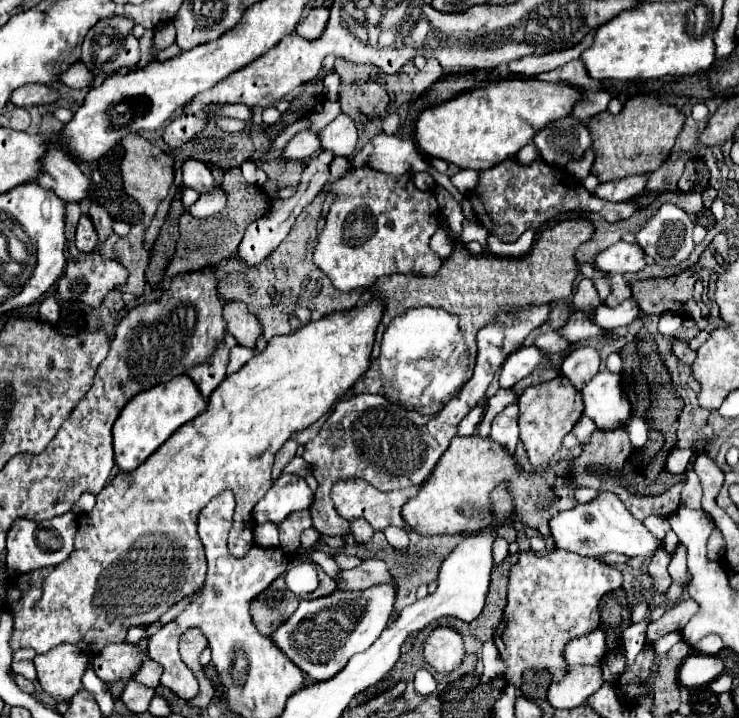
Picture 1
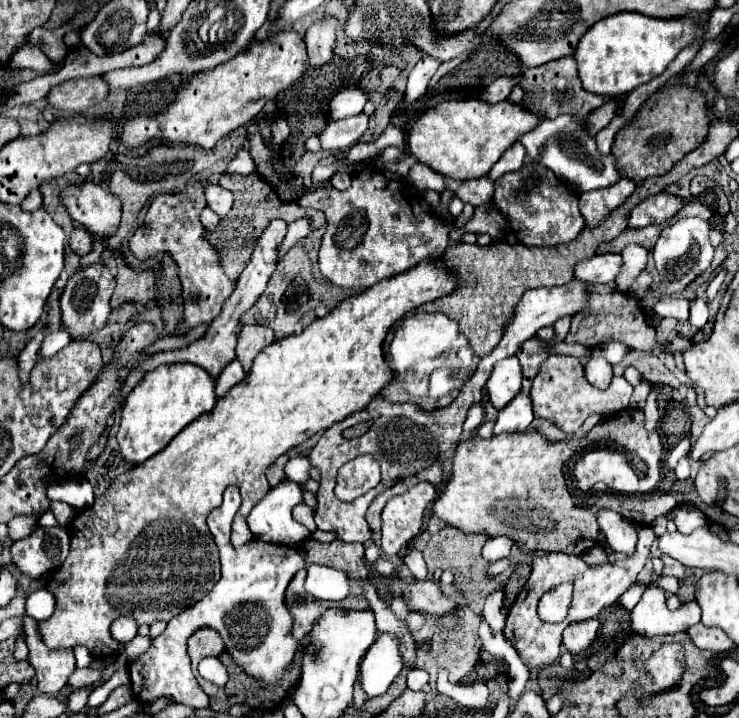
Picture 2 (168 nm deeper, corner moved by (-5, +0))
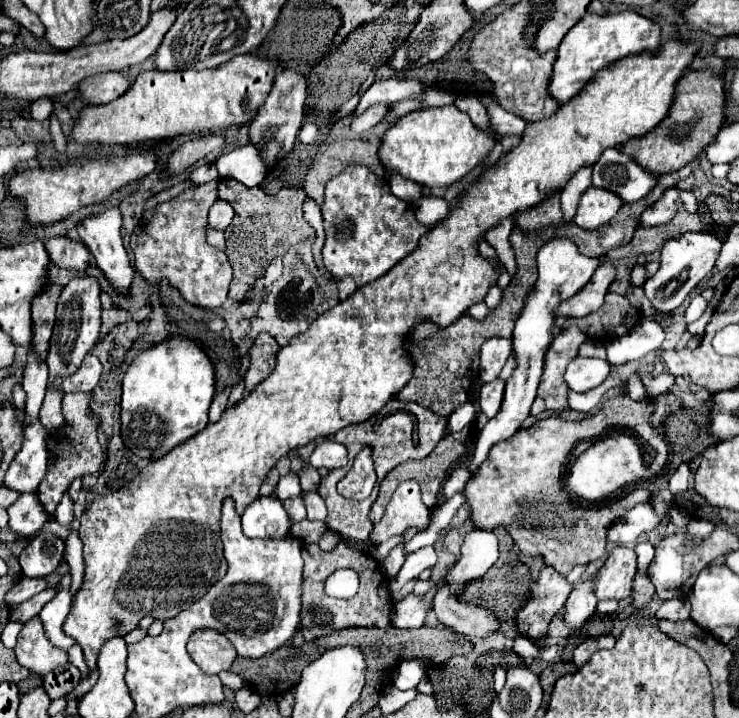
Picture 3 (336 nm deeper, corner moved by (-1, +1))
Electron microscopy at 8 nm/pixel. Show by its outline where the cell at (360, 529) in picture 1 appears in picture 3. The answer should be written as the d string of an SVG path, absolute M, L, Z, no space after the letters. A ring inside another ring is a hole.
M445 435L445 437L439 441L437 449L433 449L433 453L431 453L429 457L425 457L425 459L421 459L421 461L407 461L407 463L401 463L399 467L395 467L393 471L389 471L387 477L381 481L377 501L371 505L371 511L369 511L371 523L379 523L381 515L383 515L383 511L385 511L385 505L389 503L389 497L393 495L393 491L397 489L397 485L399 485L401 481L405 481L405 479L415 479L415 481L419 481L425 505L427 505L427 507L435 507L435 505L437 505L439 489L441 489L445 477L449 475L449 471L453 469L453 465L455 465L455 463L461 459L461 455L465 455L465 453L467 453L467 447L465 447L463 443L457 443L451 435Z

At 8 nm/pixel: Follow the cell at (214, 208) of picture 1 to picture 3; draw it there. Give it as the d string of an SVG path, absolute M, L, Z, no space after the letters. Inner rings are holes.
M207 225L207 243L223 251L223 249L225 249L225 237L223 237L223 231L217 231L217 229L213 229L211 225Z

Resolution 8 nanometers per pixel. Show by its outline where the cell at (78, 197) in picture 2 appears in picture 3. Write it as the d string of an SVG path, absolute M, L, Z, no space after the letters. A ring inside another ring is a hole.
M109 207L105 213L85 217L83 221L77 223L77 233L79 233L81 241L93 253L97 267L107 275L115 293L127 293L131 279L133 279L133 269L129 265L129 257L127 257L127 251L123 249L123 241L121 241L121 233L119 233L121 223L123 223L123 217L121 217L119 207Z

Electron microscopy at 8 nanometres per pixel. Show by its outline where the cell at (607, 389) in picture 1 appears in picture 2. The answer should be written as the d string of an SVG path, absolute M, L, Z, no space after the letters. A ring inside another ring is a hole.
M591 358L591 360L587 360L583 370L585 370L587 382L591 386L595 386L595 388L605 390L611 384L613 372L611 372L611 364L605 362L605 358Z

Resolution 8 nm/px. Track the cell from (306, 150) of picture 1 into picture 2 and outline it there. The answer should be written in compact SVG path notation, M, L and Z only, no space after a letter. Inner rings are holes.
M359 114L353 118L329 122L327 128L319 134L323 150L345 150L361 140L367 130L367 114Z

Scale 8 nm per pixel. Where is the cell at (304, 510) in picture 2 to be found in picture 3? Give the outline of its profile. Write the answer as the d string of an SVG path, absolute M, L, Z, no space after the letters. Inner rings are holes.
M301 497L287 499L287 501L283 501L283 505L285 505L285 511L289 513L289 517L291 517L293 523L299 523L299 521L303 521L303 519L307 517L307 513L305 513L305 505L303 505Z

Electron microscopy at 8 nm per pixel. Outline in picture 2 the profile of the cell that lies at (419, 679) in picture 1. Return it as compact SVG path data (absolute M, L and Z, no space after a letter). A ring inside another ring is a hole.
M411 670L407 674L407 688L409 690L421 690L425 684L429 684L429 674L425 670Z

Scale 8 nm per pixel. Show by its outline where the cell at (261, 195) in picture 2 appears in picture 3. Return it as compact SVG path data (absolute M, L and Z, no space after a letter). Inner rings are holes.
M219 179L218 196L229 201L235 209L235 217L225 229L225 253L229 255L229 263L233 267L229 297L233 301L241 301L251 289L257 275L277 255L283 255L291 245L297 245L307 237L315 237L315 229L303 219L301 203L307 195L301 189L283 187L277 195L265 195L261 187L247 187L235 179Z

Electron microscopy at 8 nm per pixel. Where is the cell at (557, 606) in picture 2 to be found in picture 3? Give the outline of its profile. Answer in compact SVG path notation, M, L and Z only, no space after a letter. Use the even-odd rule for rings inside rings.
M619 395L605 401L597 415L585 417L583 421L563 421L559 417L541 419L529 429L519 429L511 439L493 445L487 459L463 489L473 525L485 531L503 525L521 553L543 557L545 565L555 567L561 575L567 575L579 563L601 559L605 555L607 527L637 503L649 503L651 493L645 487L637 487L625 499L611 503L611 509L589 509L573 501L565 483L561 483L561 471L567 467L567 457L579 441L617 427L629 427L631 433L639 435L645 443L665 443L649 423L651 413L653 403L649 399L633 401L627 395Z

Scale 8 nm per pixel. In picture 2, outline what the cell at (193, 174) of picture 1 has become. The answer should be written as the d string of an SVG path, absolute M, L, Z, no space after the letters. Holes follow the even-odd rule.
M209 184L205 188L205 198L207 198L207 206L215 214L219 214L221 218L227 216L229 210L231 210L231 206L233 206L233 194L229 190L217 186L217 184Z

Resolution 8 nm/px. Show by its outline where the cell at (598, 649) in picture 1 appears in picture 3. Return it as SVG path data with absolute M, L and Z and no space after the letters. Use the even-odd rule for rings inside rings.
M591 581L577 583L565 603L563 623L567 625L569 631L579 631L595 613L595 607L597 607L597 597L593 597L593 583Z

